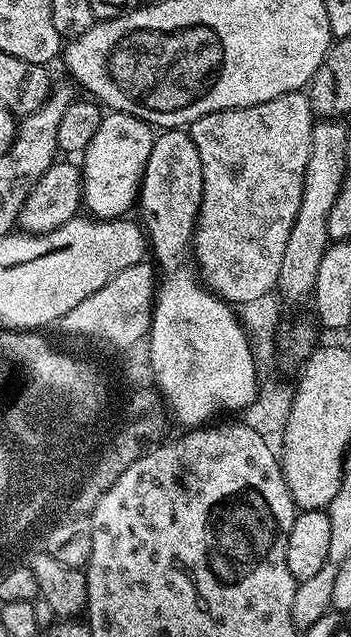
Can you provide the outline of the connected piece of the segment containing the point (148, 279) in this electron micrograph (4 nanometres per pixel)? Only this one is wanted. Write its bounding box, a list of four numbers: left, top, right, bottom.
[58,261,158,352]

